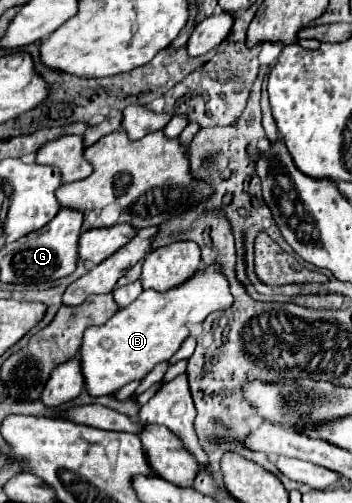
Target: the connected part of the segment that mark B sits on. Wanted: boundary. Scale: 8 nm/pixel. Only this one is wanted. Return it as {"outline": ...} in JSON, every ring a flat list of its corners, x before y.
{"outline":[[221,263,201,267,177,287,167,291,145,289,131,305,119,309,105,325,91,325,83,335,79,349,85,389,97,395,109,395,123,385,143,379,157,363,169,361,171,355,189,337,193,323,203,323,213,311,223,311,233,305,229,281,223,275]]}

